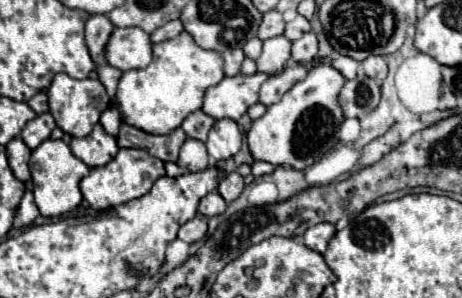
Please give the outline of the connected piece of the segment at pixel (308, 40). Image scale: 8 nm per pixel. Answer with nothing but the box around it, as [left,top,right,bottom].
[289,32,317,64]

